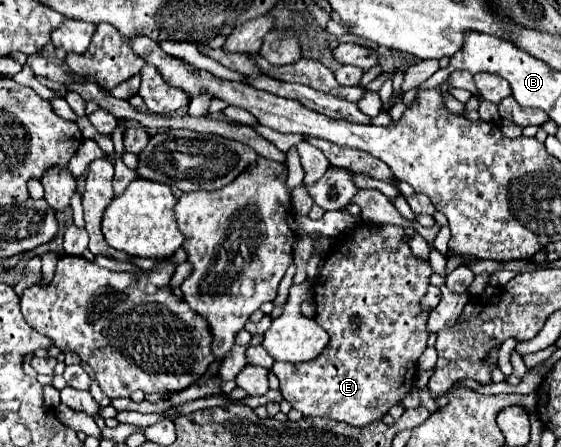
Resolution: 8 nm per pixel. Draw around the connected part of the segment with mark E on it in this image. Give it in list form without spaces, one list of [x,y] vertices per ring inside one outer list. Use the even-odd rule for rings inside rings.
[[[358,223],[356,227],[340,233],[334,243],[342,243],[334,253],[324,259],[318,279],[312,283],[316,321],[328,331],[330,343],[324,353],[308,363],[280,363],[276,361],[272,373],[280,381],[282,397],[308,417],[328,417],[344,421],[354,427],[364,427],[380,421],[388,409],[402,401],[414,387],[416,361],[426,349],[426,319],[420,299],[430,285],[432,267],[428,261],[418,259],[404,241],[400,225],[374,225]]]

